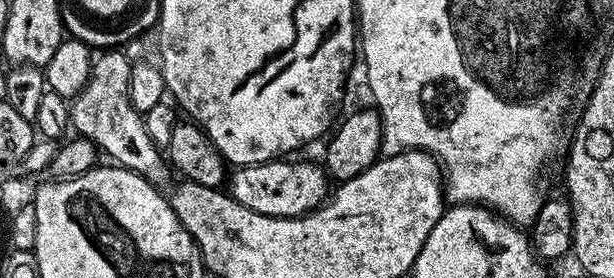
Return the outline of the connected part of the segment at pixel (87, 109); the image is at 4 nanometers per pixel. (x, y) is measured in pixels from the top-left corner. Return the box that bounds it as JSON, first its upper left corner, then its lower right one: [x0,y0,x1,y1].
[69,51,171,187]

